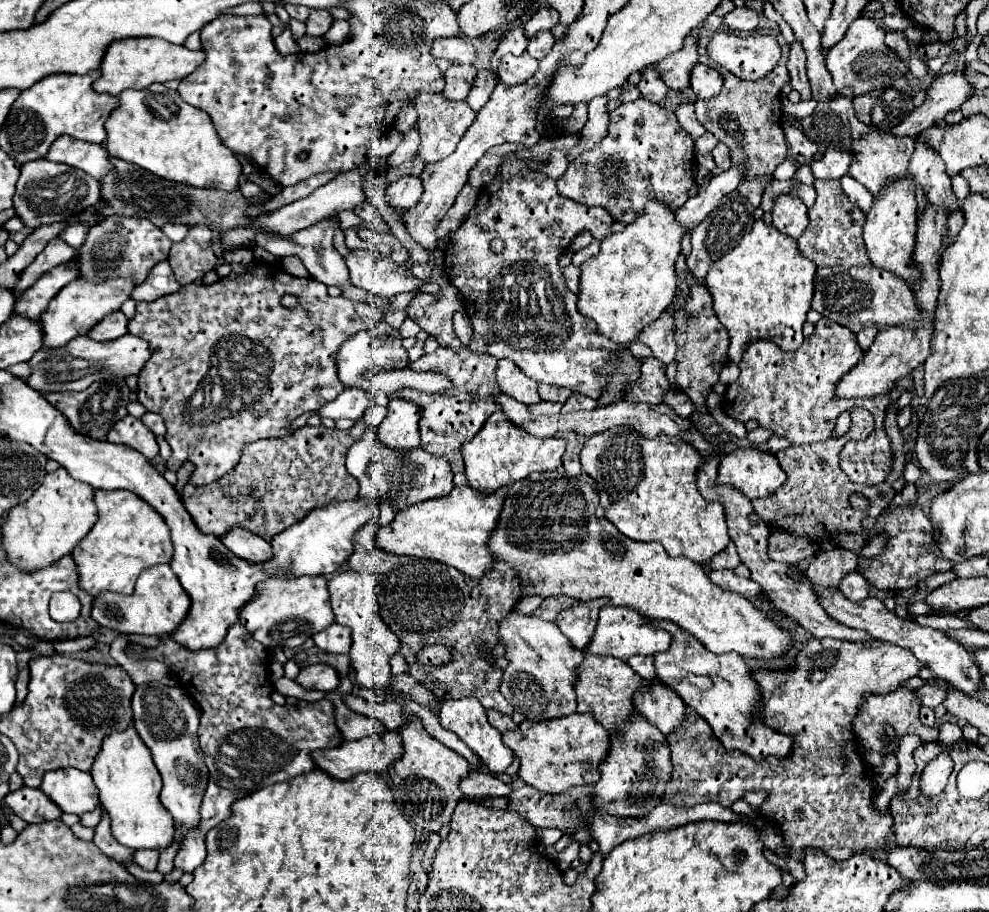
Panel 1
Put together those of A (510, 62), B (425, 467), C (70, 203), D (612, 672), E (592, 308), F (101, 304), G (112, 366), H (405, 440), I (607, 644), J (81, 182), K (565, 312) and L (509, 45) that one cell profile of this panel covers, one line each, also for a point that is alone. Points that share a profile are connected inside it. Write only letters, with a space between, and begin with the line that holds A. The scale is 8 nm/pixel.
A
B
C J
D
E
F
G
H
I
K
L

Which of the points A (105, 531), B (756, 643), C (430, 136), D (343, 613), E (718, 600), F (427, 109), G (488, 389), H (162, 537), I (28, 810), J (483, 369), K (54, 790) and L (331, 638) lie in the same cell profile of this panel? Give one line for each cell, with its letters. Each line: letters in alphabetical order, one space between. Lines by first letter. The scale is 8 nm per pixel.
A H
B E
C F
D
G J
I
K
L

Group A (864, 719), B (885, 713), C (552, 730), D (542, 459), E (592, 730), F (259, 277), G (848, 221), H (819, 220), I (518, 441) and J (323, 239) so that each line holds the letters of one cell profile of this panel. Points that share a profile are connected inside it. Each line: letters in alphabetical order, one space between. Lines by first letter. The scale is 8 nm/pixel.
A B
C E
D I
F
G H
J

